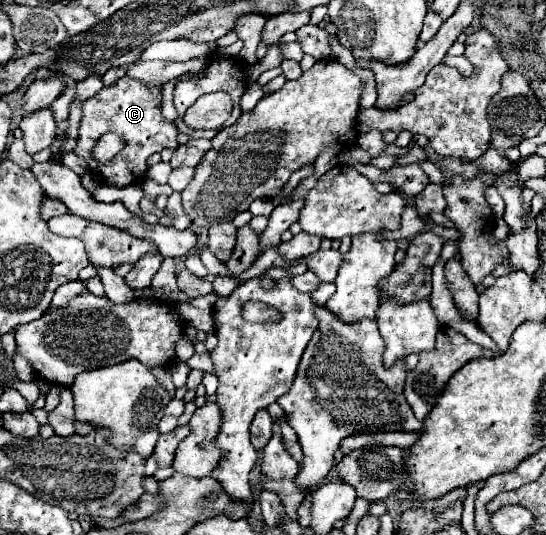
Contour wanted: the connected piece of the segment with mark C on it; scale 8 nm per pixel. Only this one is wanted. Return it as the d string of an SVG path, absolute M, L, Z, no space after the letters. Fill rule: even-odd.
M123 76L115 86L103 88L97 96L83 102L83 118L79 126L79 140L75 154L81 156L89 170L97 174L103 184L125 188L131 184L141 184L147 172L147 158L153 152L161 152L163 148L177 148L177 128L173 122L167 122L161 114L161 88L149 88L141 80ZM115 132L125 142L125 148L111 160L111 164L95 164L95 158L91 156L95 142L99 136Z

